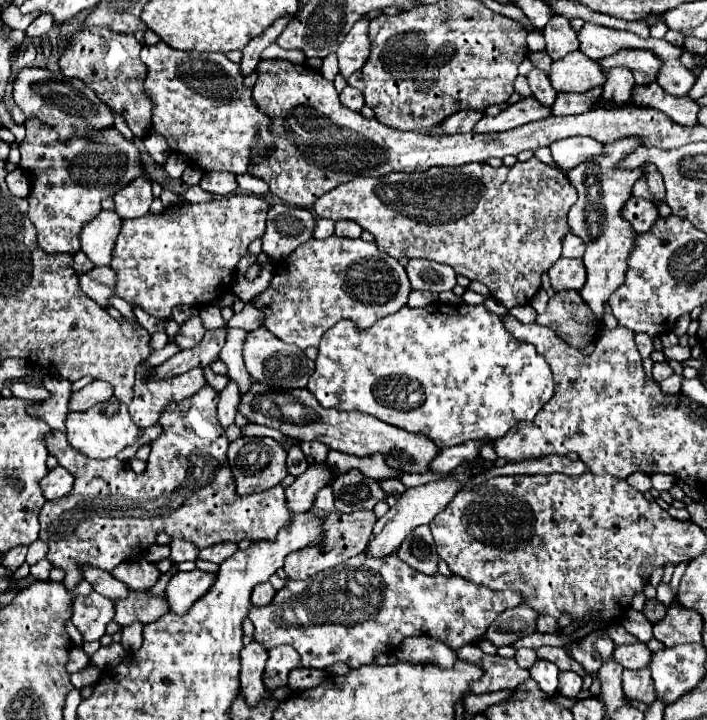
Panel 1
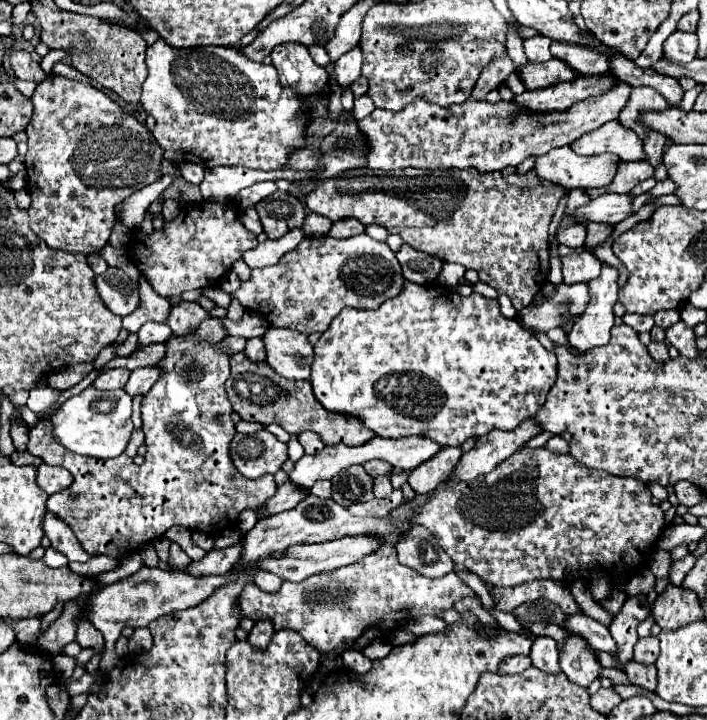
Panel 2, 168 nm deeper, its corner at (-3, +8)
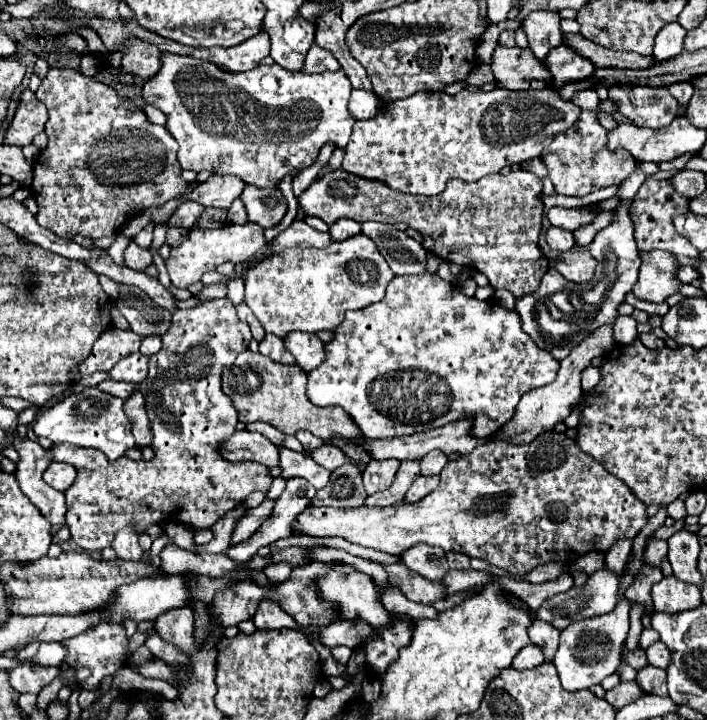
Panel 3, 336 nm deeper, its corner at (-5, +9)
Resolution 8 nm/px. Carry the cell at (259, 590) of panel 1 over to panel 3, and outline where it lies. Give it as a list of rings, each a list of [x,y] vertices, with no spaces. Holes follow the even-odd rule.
[[[279,562],[277,566],[269,566],[269,570],[265,570],[265,576],[271,584],[281,584],[289,578],[291,574],[291,566],[285,566],[285,562]]]

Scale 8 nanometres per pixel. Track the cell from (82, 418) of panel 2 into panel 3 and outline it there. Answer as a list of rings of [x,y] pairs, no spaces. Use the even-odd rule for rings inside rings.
[[[97,386],[83,388],[79,394],[67,396],[53,408],[45,410],[41,416],[37,416],[33,432],[35,436],[45,436],[51,442],[67,442],[81,448],[101,450],[109,460],[121,458],[129,448],[135,446],[131,420],[123,410],[123,400],[97,390]]]

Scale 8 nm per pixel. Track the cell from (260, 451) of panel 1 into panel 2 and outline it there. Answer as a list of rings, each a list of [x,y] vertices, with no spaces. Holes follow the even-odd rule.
[[[267,429],[255,435],[237,433],[229,447],[231,461],[247,479],[257,479],[265,473],[277,473],[287,461],[287,445],[277,441]]]

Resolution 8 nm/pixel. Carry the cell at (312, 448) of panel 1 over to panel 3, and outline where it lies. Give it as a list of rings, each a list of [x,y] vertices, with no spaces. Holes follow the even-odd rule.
[[[301,430],[301,432],[297,432],[295,436],[297,436],[297,440],[303,444],[303,448],[305,448],[307,452],[311,452],[311,450],[317,450],[317,448],[321,448],[321,446],[325,444],[325,442],[321,442],[321,438],[317,438],[317,436],[309,434],[307,430]]]

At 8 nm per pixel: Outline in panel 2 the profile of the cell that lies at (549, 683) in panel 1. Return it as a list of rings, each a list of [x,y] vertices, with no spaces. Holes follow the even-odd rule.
[[[535,637],[533,647],[531,647],[531,661],[537,669],[543,669],[547,673],[555,673],[559,671],[559,649],[557,649],[557,641],[551,637]]]

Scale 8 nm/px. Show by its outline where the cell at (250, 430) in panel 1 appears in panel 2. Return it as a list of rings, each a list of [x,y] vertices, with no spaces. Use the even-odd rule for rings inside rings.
[[[291,435],[287,447],[289,459],[293,462],[297,462],[305,454],[303,447],[297,439],[297,435]]]

